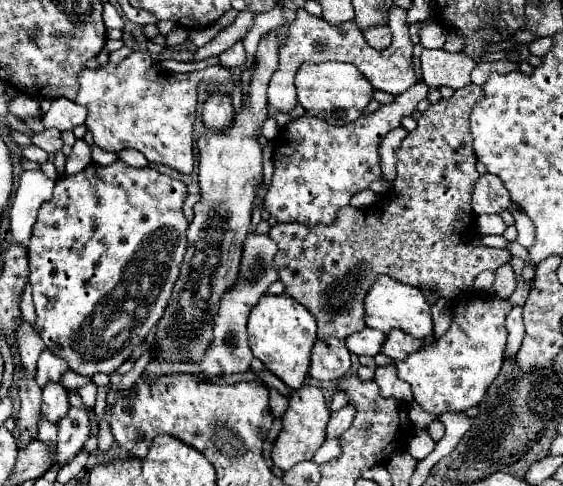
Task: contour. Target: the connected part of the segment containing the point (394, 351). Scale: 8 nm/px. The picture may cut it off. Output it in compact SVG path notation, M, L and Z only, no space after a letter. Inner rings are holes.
M391 331L387 335L387 341L383 345L383 355L391 357L393 361L403 361L409 353L421 349L425 345L425 339L411 339L411 335L407 335L405 331Z

